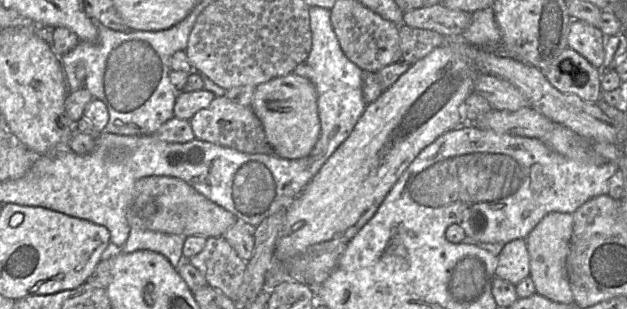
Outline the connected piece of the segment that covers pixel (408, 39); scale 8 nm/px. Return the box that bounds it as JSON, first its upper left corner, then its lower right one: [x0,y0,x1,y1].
[399,26,445,64]

